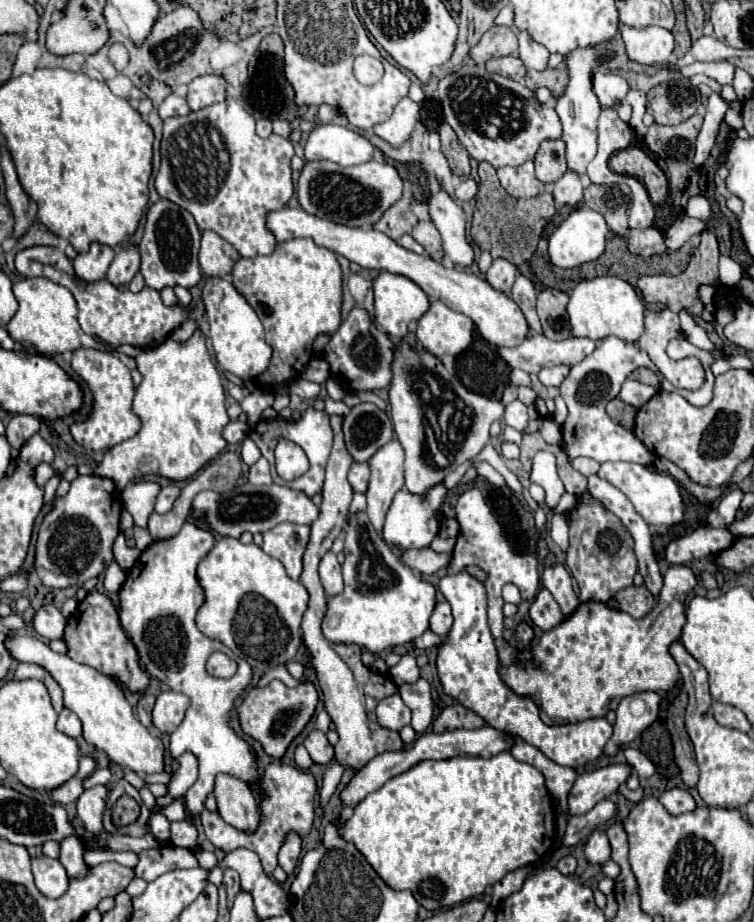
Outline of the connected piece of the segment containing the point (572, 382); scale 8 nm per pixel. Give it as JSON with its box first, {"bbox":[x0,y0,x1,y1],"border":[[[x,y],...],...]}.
{"bbox":[559,337,659,465],"border":[[[619,337],[601,339],[597,343],[597,349],[589,357],[571,367],[569,375],[559,387],[561,397],[565,399],[569,409],[569,415],[561,425],[565,443],[563,447],[569,461],[573,461],[575,457],[591,457],[599,463],[605,461],[631,461],[639,465],[651,463],[651,453],[647,451],[647,447],[631,431],[625,431],[621,425],[613,423],[605,413],[605,405],[619,395],[623,381],[637,367],[649,367],[655,373],[659,373],[655,363],[647,357],[647,353],[641,347],[637,347],[637,343],[627,343],[621,341]]]}

